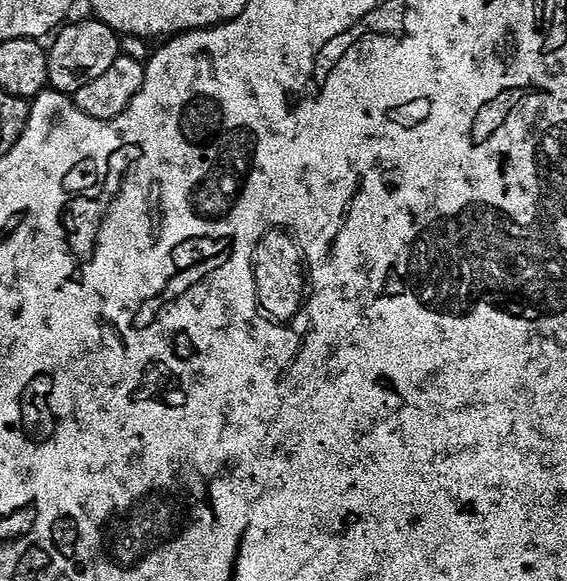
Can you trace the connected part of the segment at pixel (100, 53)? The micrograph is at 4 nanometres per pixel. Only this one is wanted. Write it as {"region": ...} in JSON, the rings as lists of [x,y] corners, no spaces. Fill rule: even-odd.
{"region":[[[89,19],[89,21],[76,21],[65,24],[55,34],[52,49],[47,50],[48,55],[48,83],[57,93],[74,95],[90,79],[98,79],[122,55],[120,49],[121,38],[106,23]]]}

